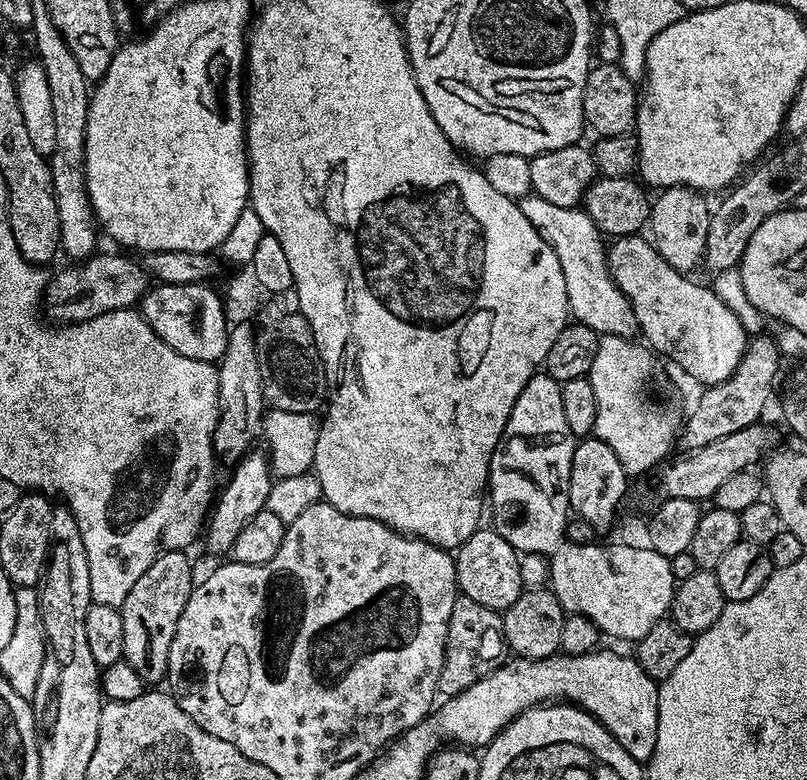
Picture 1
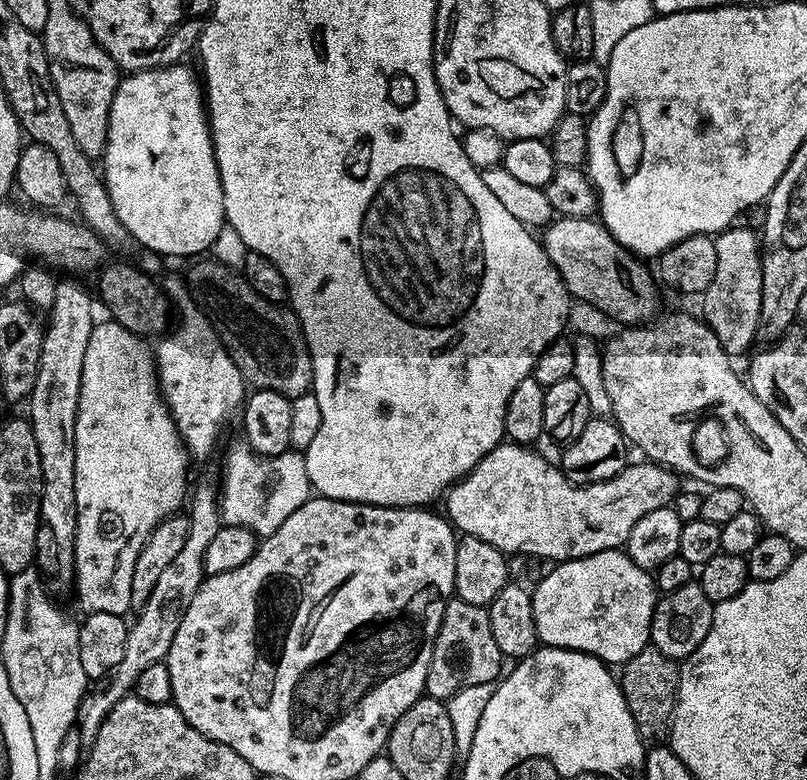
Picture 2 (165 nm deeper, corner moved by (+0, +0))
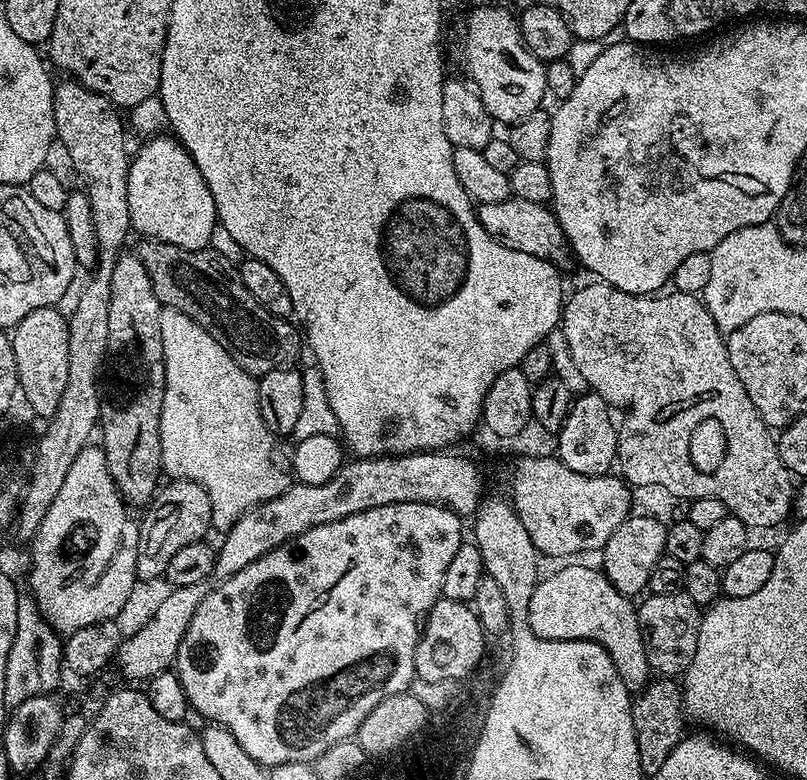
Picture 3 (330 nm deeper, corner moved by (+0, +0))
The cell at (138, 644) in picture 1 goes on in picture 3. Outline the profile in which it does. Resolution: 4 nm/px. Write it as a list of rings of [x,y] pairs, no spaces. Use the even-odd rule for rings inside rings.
[[[172,478],[167,483],[153,496],[145,511],[148,513],[144,520],[139,521],[138,554],[134,557],[134,576],[137,581],[160,580],[165,575],[170,558],[184,546],[203,541],[212,528],[210,498],[206,490],[189,480]]]

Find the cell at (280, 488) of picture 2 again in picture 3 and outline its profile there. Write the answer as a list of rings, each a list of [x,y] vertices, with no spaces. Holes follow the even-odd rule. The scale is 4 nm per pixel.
[[[161,307],[162,354],[164,355],[164,397],[160,415],[160,466],[163,475],[189,480],[202,486],[210,498],[212,528],[228,532],[236,520],[252,508],[278,498],[290,486],[290,476],[272,461],[274,437],[258,410],[258,380],[251,376],[194,318],[182,310]]]

